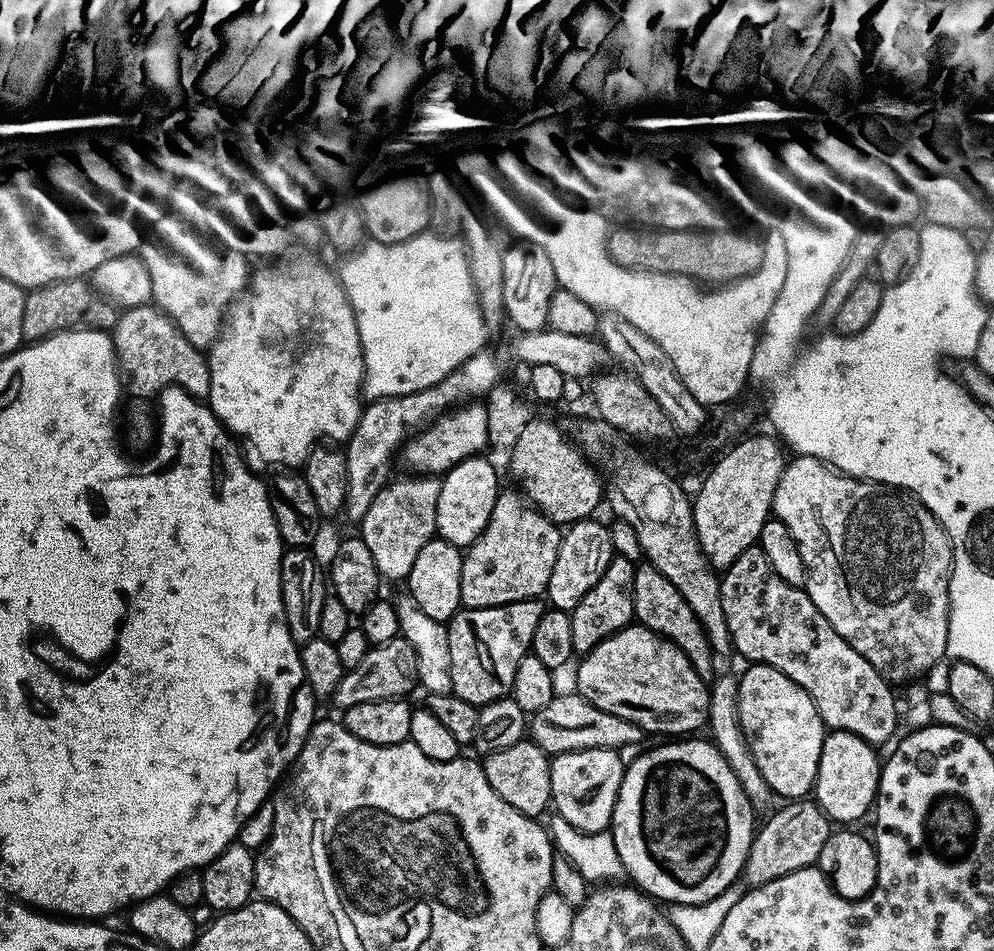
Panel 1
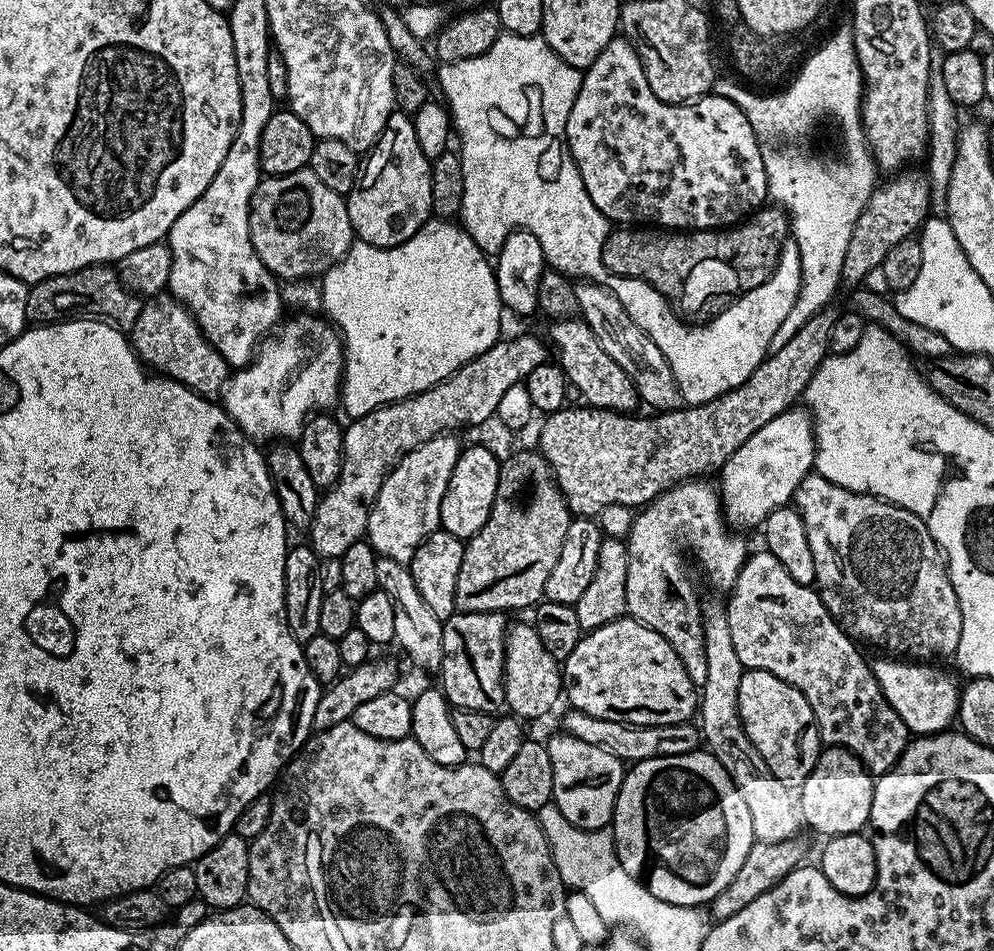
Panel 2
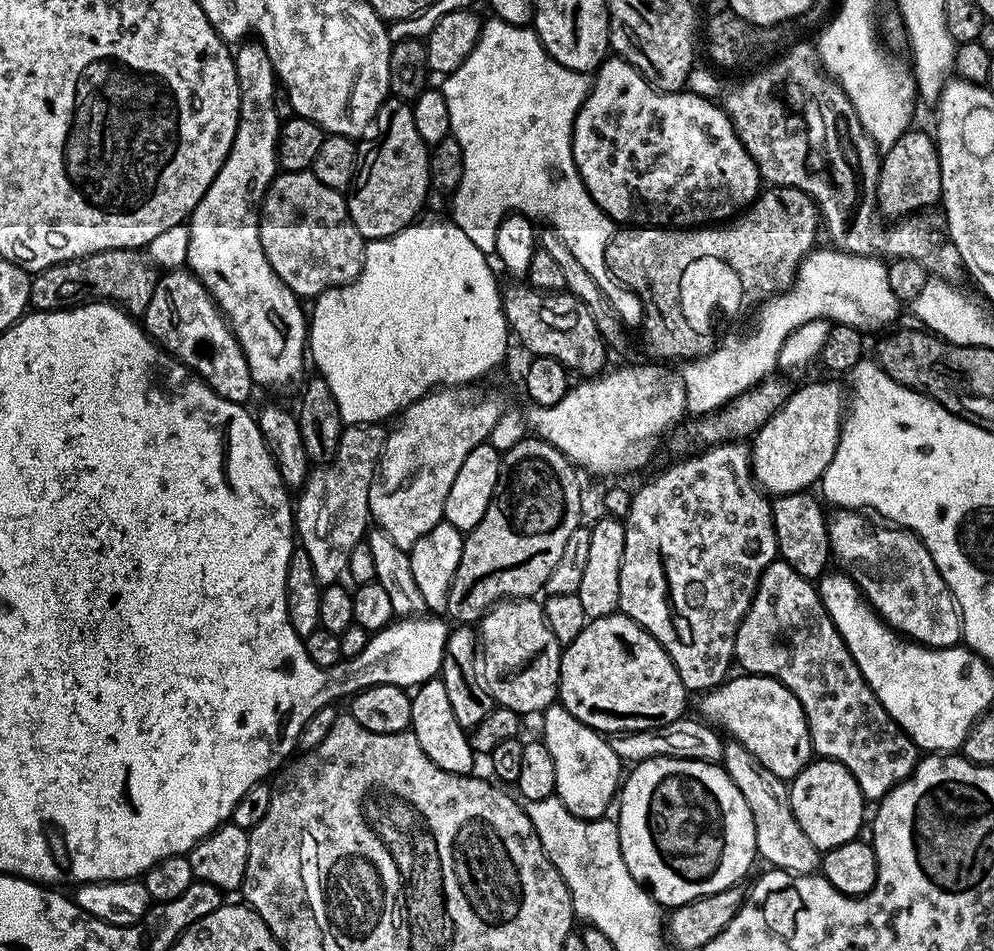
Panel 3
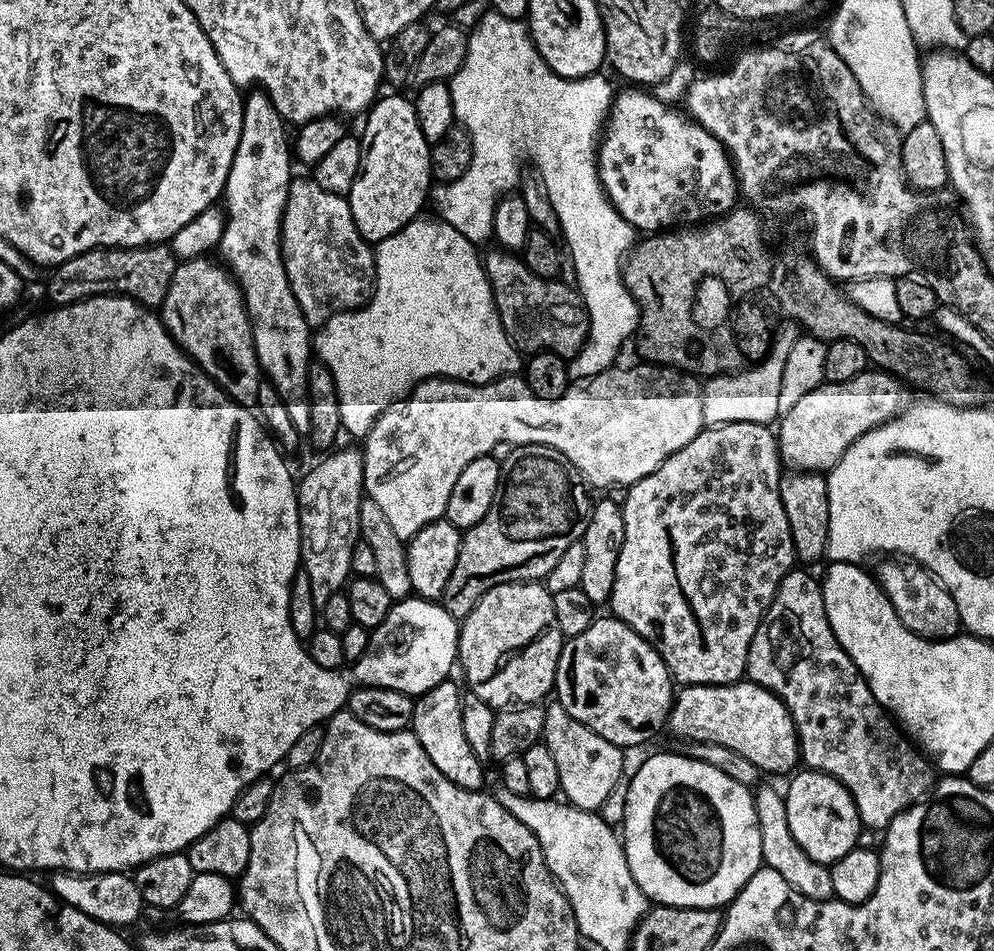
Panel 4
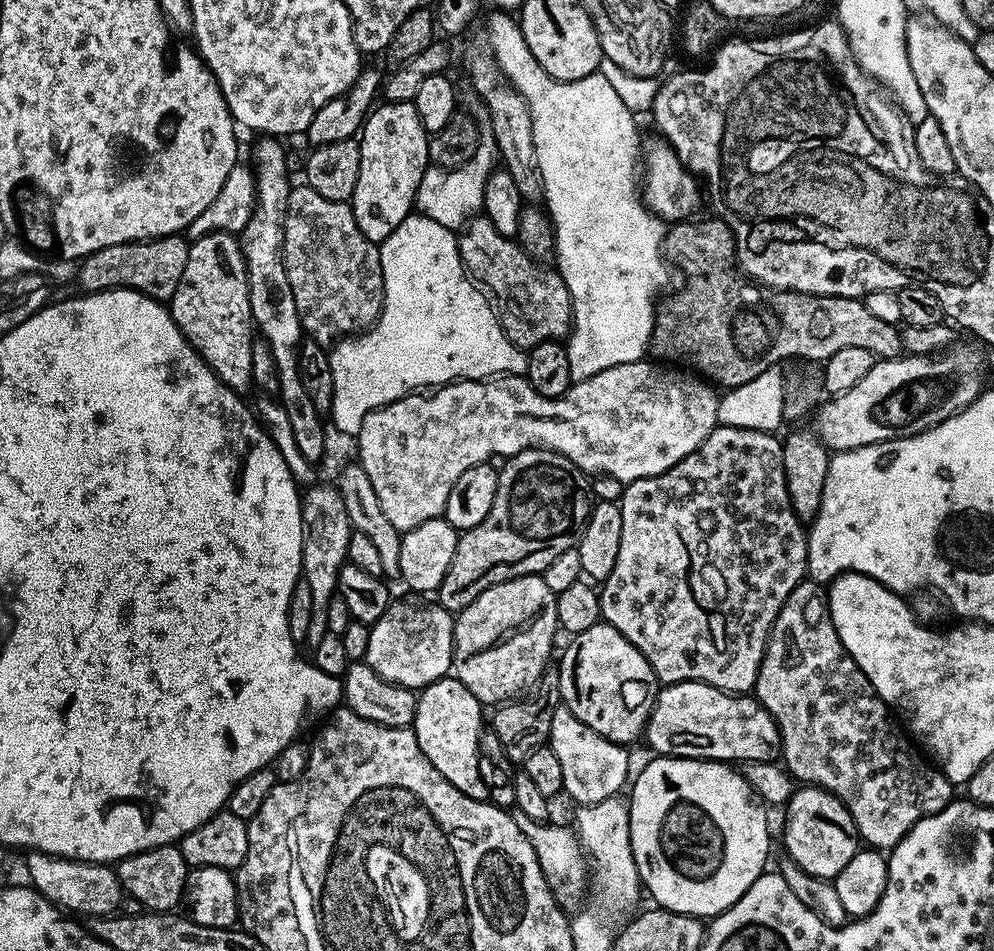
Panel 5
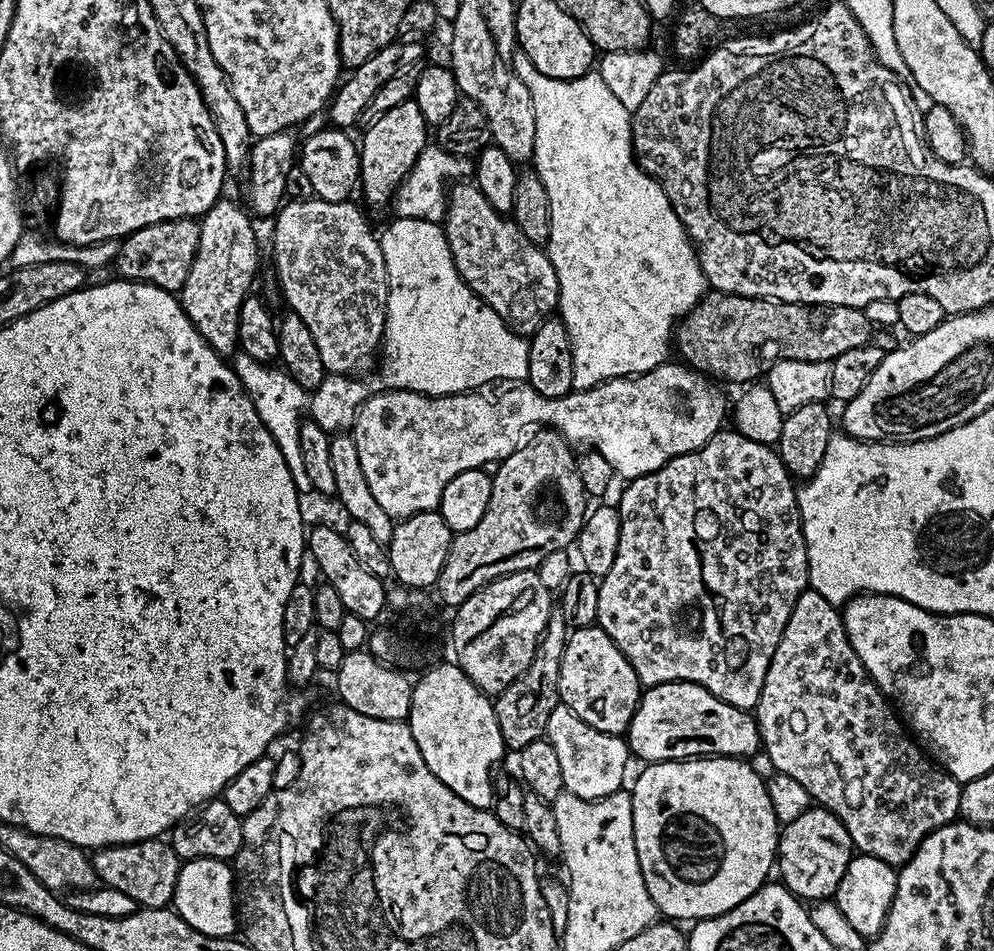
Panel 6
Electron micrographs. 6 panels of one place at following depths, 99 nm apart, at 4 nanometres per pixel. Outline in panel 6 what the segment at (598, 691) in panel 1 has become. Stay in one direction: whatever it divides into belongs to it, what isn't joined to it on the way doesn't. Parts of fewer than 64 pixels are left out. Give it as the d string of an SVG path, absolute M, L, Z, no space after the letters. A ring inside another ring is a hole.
M593 626L577 628L569 635L560 667L560 703L574 710L582 722L611 736L627 733L641 695L642 685L634 666L604 631Z

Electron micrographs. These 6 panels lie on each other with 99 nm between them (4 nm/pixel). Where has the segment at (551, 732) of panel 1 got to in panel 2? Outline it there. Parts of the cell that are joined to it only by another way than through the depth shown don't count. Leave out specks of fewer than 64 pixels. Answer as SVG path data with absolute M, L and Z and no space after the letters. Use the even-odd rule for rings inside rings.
M568 710L568 713L565 714L563 731L574 738L580 738L582 742L590 742L590 746L598 746L602 750L614 754L621 762L649 760L655 756L686 754L687 752L697 751L702 744L701 729L692 722L686 724L671 724L670 726L642 726L641 724L614 722L606 718L594 718L594 714L586 714L585 712L578 712L575 710Z

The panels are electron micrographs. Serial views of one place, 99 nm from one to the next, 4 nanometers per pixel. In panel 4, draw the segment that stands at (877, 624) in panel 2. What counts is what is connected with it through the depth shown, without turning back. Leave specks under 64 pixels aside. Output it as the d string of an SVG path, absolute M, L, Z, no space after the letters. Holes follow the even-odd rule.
M880 564L874 568L876 582L880 589L888 595L900 621L910 631L927 640L946 640L961 631L958 606L954 606L954 598L940 585L940 581L927 572L925 568L911 566L903 568L900 564Z

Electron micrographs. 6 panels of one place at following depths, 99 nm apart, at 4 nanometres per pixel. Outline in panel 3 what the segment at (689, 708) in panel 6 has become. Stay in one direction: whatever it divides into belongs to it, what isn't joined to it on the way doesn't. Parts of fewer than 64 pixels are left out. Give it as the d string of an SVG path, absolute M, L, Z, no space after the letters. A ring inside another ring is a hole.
M733 675L720 687L703 693L699 697L699 715L705 721L715 722L725 733L728 731L732 735L729 737L746 746L746 750L750 750L750 754L770 770L770 774L790 782L814 756L806 714L798 698L794 698L782 681L769 676L739 675Z

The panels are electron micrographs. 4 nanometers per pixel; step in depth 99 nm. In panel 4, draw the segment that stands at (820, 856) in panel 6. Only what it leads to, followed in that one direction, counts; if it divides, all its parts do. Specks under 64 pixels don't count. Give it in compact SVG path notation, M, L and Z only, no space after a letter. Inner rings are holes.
M800 770L792 778L788 784L788 792L783 793L790 834L794 834L794 842L798 842L802 850L806 850L811 860L831 866L851 848L857 847L859 840L856 839L859 838L860 832L862 833L860 815L854 806L854 798L846 790L846 786L842 786L842 782L825 772Z

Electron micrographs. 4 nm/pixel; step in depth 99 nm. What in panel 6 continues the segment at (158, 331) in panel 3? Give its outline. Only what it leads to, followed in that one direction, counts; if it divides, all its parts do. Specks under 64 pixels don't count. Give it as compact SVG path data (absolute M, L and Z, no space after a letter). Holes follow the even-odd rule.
M227 198L217 200L216 205L204 213L199 221L198 254L194 254L194 266L190 266L190 274L186 274L184 287L178 293L184 313L198 334L225 358L237 351L238 314L242 302L250 295L248 287L260 264L260 244L256 241L253 217L249 216Z

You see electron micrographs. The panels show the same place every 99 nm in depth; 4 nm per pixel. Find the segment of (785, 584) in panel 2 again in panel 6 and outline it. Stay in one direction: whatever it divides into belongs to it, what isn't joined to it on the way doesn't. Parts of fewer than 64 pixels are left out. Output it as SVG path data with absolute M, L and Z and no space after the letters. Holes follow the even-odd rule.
M806 590L800 595L798 602L794 602L790 622L786 622L786 630L774 650L770 670L766 672L766 682L762 688L760 701L756 703L754 715L757 724L760 726L762 752L763 755L768 755L769 762L773 764L771 767L782 774L790 774L790 778L794 778L801 786L806 786L806 790L812 795L813 801L819 807L827 808L840 819L842 826L846 826L853 845L863 855L882 858L882 862L893 866L903 866L916 853L921 842L934 830L938 830L944 824L953 823L960 816L961 781L955 780L951 774L933 763L929 757L929 761L924 757L925 749L910 735L909 729L905 727L901 717L894 711L888 697L873 682L867 670L864 669L864 664L858 658L858 654L850 646L848 635L844 629L844 617L841 609L837 605L826 602L826 598L822 598L822 594Z

